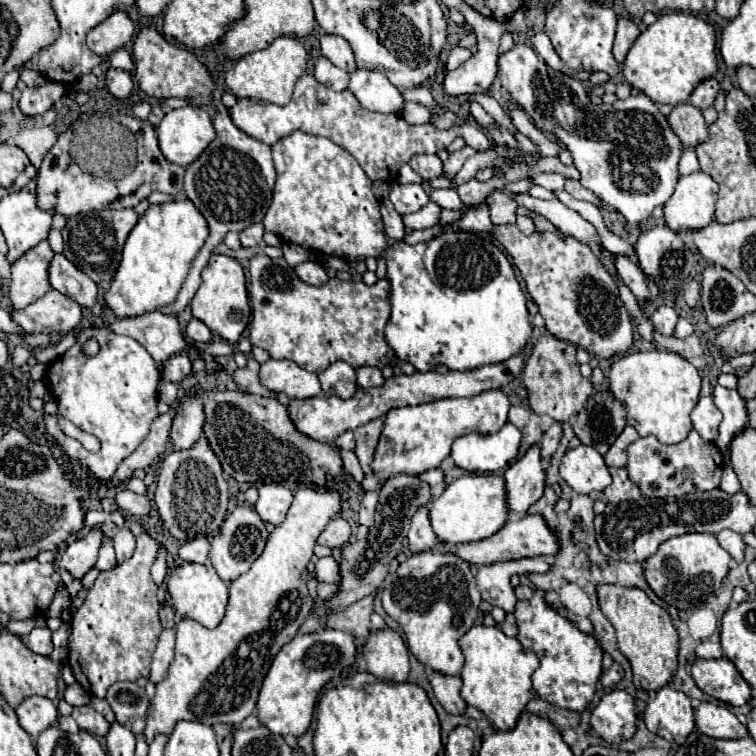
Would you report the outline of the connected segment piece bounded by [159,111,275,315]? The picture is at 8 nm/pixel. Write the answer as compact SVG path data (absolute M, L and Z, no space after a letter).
M227 111L217 113L213 119L217 139L201 153L201 157L187 167L185 173L185 195L193 201L193 205L201 211L201 215L209 223L209 237L199 251L199 255L193 261L193 267L181 287L179 297L171 303L161 307L159 311L163 315L179 315L183 313L185 305L193 299L199 283L201 283L201 271L209 263L209 257L213 249L223 243L225 235L229 231L243 231L251 223L259 223L271 203L271 193L275 185L275 169L271 159L271 147L249 137L245 131L241 131Z

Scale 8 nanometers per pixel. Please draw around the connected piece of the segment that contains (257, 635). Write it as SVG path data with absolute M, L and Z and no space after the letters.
M311 485L299 487L285 521L269 533L263 553L257 557L257 561L251 565L251 569L245 575L241 575L229 585L229 605L219 627L211 631L193 619L179 621L175 659L169 665L167 677L155 685L155 697L147 709L145 717L147 723L143 731L147 743L151 743L155 735L169 735L175 729L175 723L181 719L199 721L203 725L215 725L215 723L237 725L255 711L257 693L273 657L285 643L289 643L297 635L301 623L311 613L313 599L307 591L307 585L301 579L301 573L313 557L315 539L325 529L325 525L339 513L341 513L339 491L319 489Z

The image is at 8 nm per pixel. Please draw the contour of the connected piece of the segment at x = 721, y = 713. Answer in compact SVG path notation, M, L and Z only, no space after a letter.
M715 701L697 705L695 727L713 739L741 739L747 735L747 727L727 709L727 705Z

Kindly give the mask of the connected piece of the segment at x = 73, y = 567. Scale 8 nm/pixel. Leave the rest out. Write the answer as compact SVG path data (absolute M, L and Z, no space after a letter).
M93 529L87 537L73 541L59 559L59 569L69 571L73 579L83 579L83 575L97 563L97 549L101 545L101 537L103 533Z

